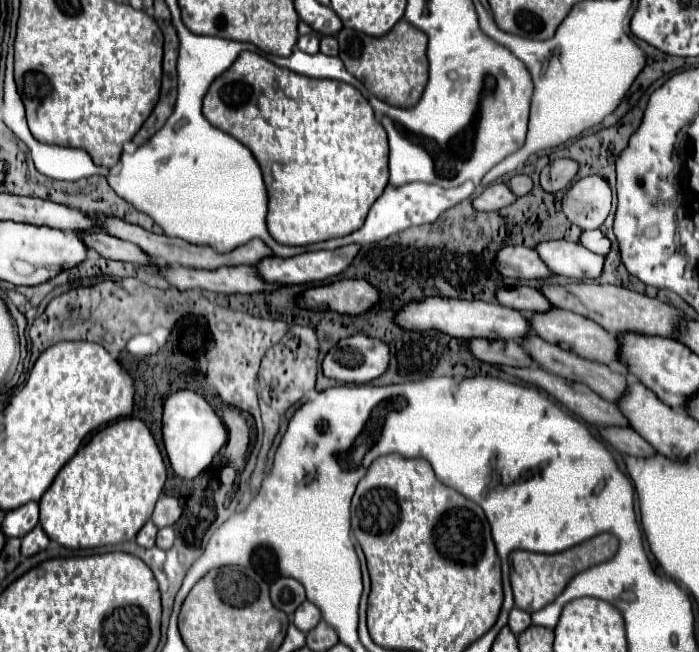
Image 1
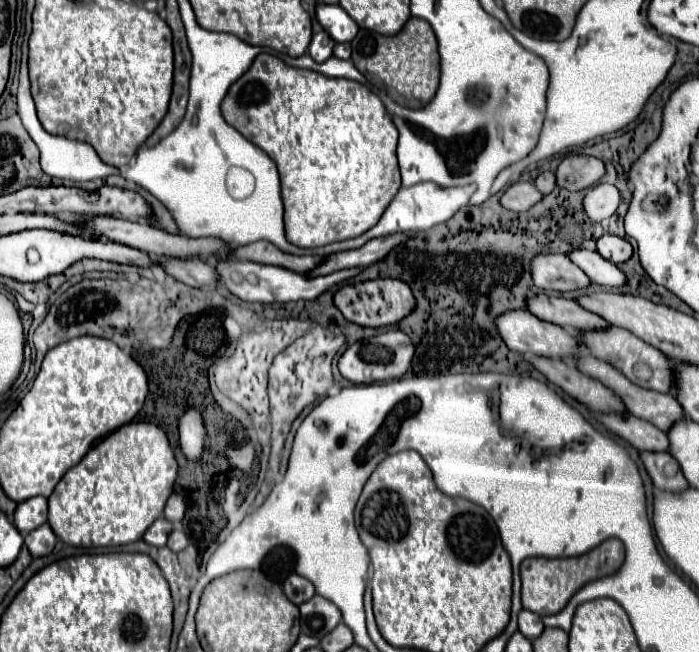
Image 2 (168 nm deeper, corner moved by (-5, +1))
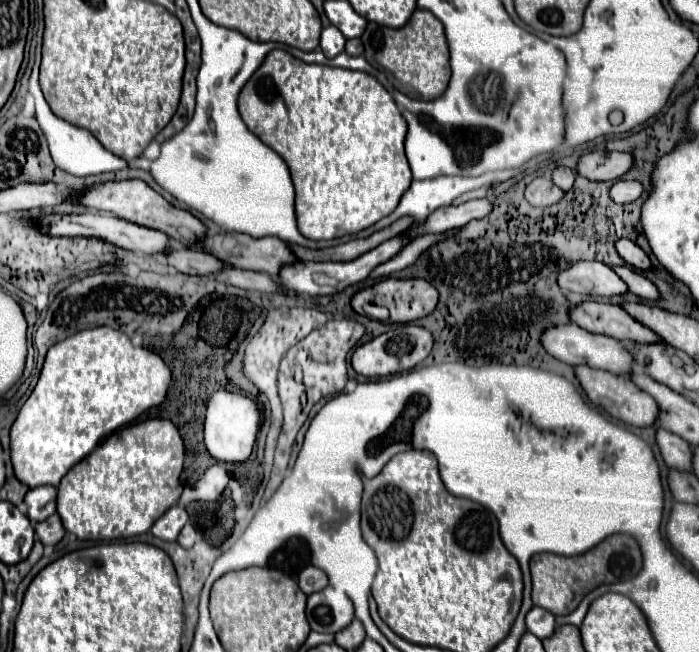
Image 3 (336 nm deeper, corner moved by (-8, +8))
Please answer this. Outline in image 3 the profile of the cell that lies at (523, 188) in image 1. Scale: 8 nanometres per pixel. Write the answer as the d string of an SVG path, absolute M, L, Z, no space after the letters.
M558 166L558 168L552 172L552 180L554 180L556 186L560 186L560 188L566 192L566 190L572 188L572 184L574 184L574 180L576 180L576 174L574 174L572 170L564 168L564 166Z

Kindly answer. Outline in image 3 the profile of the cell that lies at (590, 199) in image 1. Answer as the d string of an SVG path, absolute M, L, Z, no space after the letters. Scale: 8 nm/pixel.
M618 180L612 190L610 190L610 196L616 204L628 204L628 202L634 202L636 198L640 198L640 194L644 192L644 186L636 180Z

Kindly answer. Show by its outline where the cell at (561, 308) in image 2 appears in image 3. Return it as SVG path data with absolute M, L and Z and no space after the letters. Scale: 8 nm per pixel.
M584 302L578 308L572 308L572 320L594 334L612 336L620 342L636 344L660 344L660 336L634 320L622 306L604 304L604 302Z

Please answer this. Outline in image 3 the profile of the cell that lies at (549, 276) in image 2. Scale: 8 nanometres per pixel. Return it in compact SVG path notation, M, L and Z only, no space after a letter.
M576 262L572 268L560 272L558 284L562 290L590 294L590 296L624 296L628 292L626 282L602 262Z

